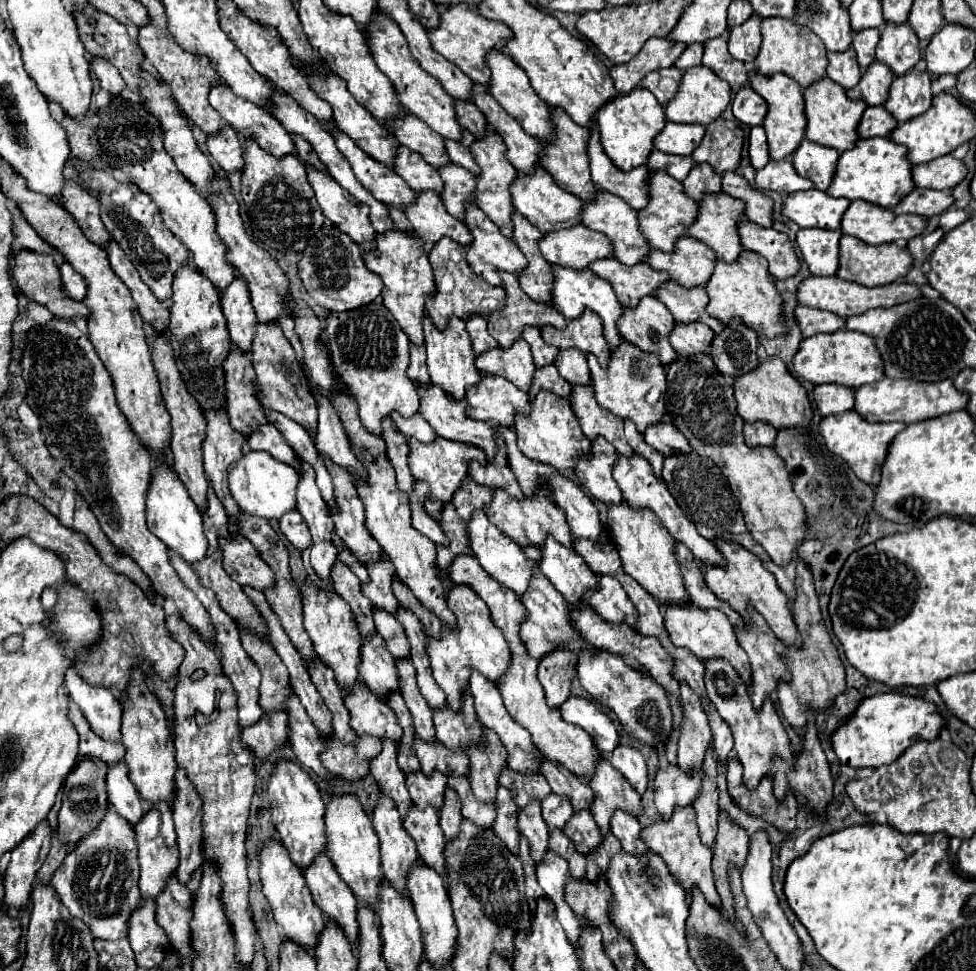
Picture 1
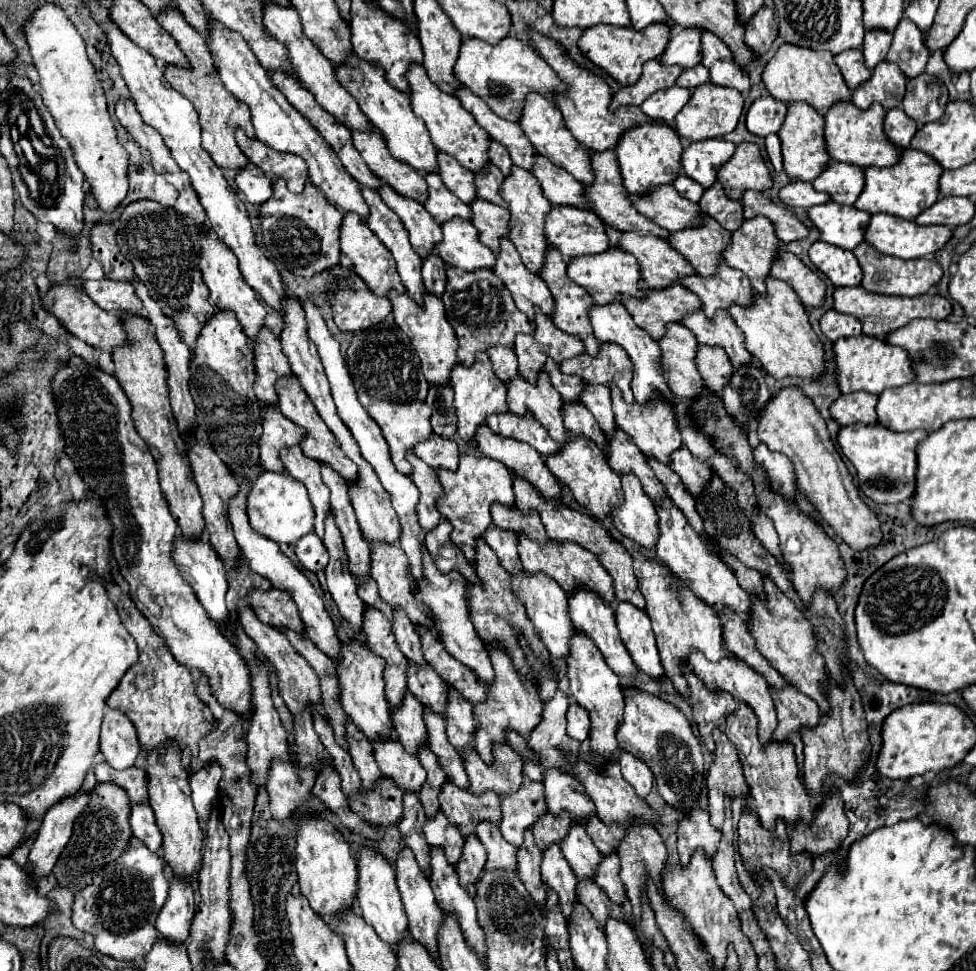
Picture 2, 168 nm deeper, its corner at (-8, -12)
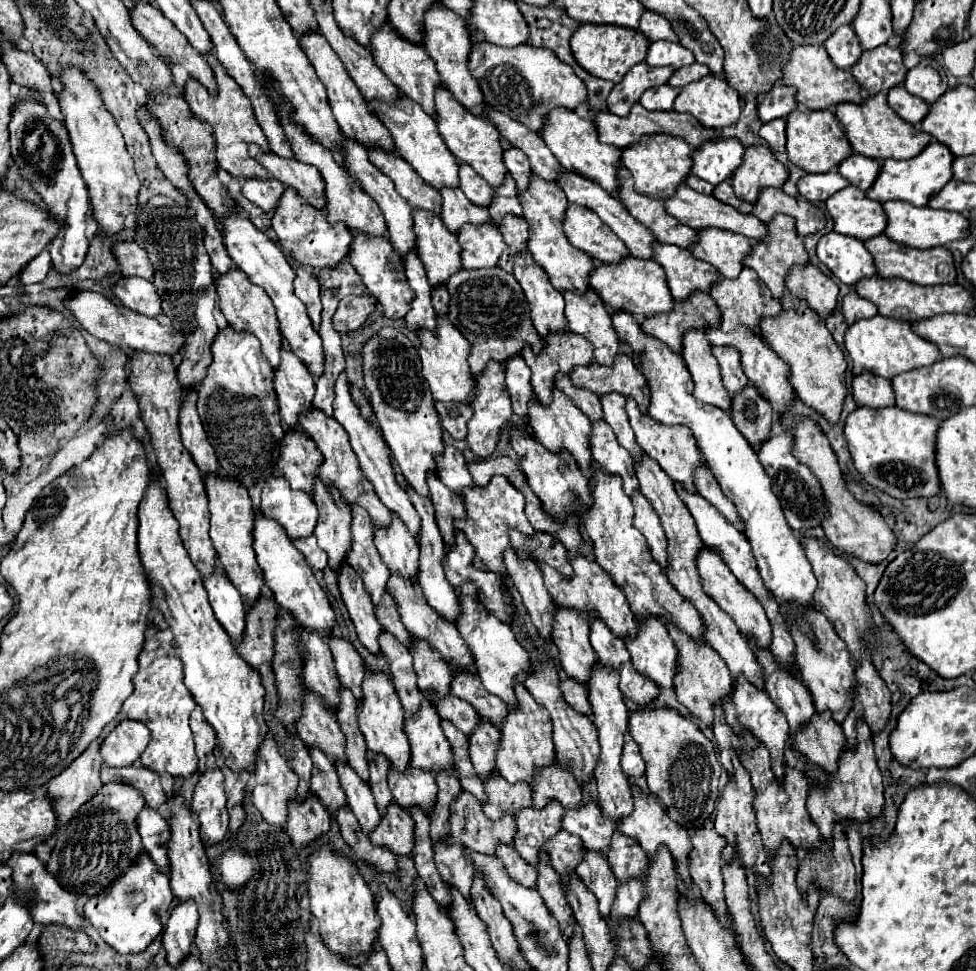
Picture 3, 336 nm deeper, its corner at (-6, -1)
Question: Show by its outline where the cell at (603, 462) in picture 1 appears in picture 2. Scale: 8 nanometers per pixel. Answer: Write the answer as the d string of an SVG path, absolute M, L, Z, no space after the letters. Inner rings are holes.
M621 475L623 483L623 503L611 505L613 527L621 531L625 537L631 537L645 549L653 549L657 535L657 513L647 499L639 479L635 475Z

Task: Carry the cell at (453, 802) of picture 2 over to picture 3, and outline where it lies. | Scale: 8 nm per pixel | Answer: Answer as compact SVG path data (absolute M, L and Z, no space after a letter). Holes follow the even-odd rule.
M461 792L451 804L451 840L481 854L495 854L495 848L499 844L513 844L513 816L505 814L499 822L491 822L483 814L479 800L469 792Z

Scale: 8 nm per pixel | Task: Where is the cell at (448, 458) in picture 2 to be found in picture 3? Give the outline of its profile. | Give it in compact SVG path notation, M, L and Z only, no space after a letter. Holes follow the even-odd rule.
M445 446L443 456L437 456L437 470L439 470L441 482L449 490L457 492L457 496L463 496L465 488L475 486L469 470L467 470L467 462L455 446Z

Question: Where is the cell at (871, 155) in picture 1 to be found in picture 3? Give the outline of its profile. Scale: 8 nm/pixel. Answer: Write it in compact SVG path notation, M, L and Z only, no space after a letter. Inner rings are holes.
M933 140L921 154L909 160L883 160L881 172L871 190L867 190L867 196L877 202L905 200L913 206L925 206L953 178L953 160L955 156L949 152L949 148L937 144L937 140Z

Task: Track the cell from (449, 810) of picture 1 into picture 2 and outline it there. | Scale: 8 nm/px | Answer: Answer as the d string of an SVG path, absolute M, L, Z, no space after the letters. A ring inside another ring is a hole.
M467 835L463 843L463 855L457 863L457 871L459 871L461 885L469 891L469 895L473 895L473 883L481 875L485 861L487 861L487 853L479 843L479 839L475 835Z

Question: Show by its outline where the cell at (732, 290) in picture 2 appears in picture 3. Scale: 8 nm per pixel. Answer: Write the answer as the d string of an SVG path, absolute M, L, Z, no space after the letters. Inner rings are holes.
M743 268L743 272L739 274L737 280L729 280L729 278L721 278L713 290L711 290L711 298L717 302L717 306L721 308L723 316L721 316L721 324L719 328L723 332L733 332L733 328L737 326L745 326L749 328L753 334L761 336L761 330L759 330L759 322L765 318L765 316L777 316L783 306L779 300L775 300L771 296L769 288L759 279L759 276L749 270L749 268Z

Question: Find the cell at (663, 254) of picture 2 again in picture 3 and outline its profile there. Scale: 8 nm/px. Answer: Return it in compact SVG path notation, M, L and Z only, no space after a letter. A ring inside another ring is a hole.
M655 244L655 262L663 266L675 300L687 300L693 292L709 292L719 280L717 268L697 260L689 250L673 244Z

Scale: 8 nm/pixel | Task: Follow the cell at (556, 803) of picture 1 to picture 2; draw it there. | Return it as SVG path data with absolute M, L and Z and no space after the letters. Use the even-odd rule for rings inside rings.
M573 821L567 835L559 841L559 847L577 877L589 877L589 879L593 877L601 853L589 839L583 825Z

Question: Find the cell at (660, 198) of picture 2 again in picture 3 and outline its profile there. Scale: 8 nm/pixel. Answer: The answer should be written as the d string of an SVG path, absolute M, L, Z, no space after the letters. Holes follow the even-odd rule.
M681 184L675 192L673 198L665 200L665 208L671 216L675 216L681 224L687 224L689 228L693 230L705 230L705 228L721 228L721 230L731 230L731 232L737 232L737 234L743 234L747 238L751 238L755 244L761 242L763 238L767 238L767 226L757 220L757 216L753 214L741 214L737 212L733 206L729 204L723 204L719 202L717 198L713 196L705 196L705 194L699 194L695 190L691 190L687 184Z

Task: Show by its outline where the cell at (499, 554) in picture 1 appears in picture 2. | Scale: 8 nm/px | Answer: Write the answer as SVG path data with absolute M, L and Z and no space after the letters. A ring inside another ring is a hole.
M521 571L521 575L511 575L509 579L511 579L511 591L515 591L515 597L521 599L527 617L535 625L535 631L539 631L539 637L543 639L551 657L565 659L569 655L569 639L575 631L573 621L567 613L567 593L555 583L555 579L543 573L531 575L529 571Z

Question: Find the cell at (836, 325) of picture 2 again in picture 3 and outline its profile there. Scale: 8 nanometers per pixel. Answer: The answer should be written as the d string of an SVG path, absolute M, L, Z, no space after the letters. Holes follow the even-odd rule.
M851 290L851 292L843 298L843 314L845 314L845 318L847 318L847 324L855 324L857 320L877 316L877 306L871 304L869 300L861 298L855 290Z

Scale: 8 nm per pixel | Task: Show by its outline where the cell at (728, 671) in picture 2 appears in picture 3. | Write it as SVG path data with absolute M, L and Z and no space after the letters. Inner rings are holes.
M741 676L733 684L731 702L725 702L723 706L725 706L725 710L723 710L725 720L733 728L735 734L739 734L741 730L747 730L749 734L753 734L753 738L757 742L767 746L767 750L771 754L771 768L773 768L777 780L781 782L785 778L785 748L789 746L789 724L785 720L785 714L769 700L769 694L765 690L755 688Z

